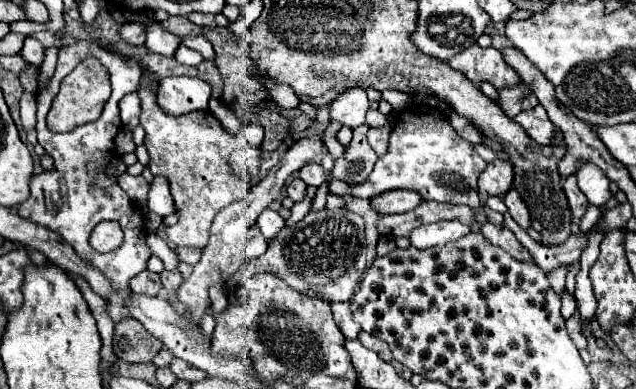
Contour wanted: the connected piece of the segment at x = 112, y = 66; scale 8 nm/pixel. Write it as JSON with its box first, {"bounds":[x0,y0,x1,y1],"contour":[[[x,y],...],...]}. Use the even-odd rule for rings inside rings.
{"bounds":[17,41,151,323],"contour":[[[75,41],[75,43],[59,49],[59,61],[57,61],[55,73],[47,81],[47,85],[43,87],[43,83],[37,77],[37,85],[39,85],[39,91],[37,91],[39,93],[37,95],[37,141],[53,157],[55,165],[51,171],[43,171],[41,175],[31,177],[31,197],[17,207],[17,213],[20,216],[57,231],[79,253],[79,257],[83,257],[85,261],[91,261],[99,271],[103,271],[113,281],[113,295],[107,299],[107,313],[113,319],[113,323],[129,317],[129,313],[125,311],[129,279],[135,277],[137,273],[141,273],[147,267],[147,259],[151,257],[151,249],[147,249],[147,243],[145,243],[145,235],[147,235],[145,217],[135,207],[135,203],[129,199],[129,195],[117,185],[115,177],[109,177],[105,173],[105,167],[111,163],[113,157],[117,157],[115,137],[123,129],[121,119],[119,119],[119,99],[125,93],[139,89],[139,77],[141,77],[141,69],[139,69],[137,61],[127,63],[127,61],[119,59],[117,55],[101,49],[93,41]],[[89,55],[97,57],[99,61],[103,61],[103,65],[107,65],[107,69],[111,73],[111,83],[113,83],[113,97],[109,97],[109,101],[105,103],[103,113],[99,115],[97,121],[79,125],[67,133],[53,133],[47,129],[45,117],[47,117],[47,111],[51,109],[53,97],[59,93],[59,83],[67,73],[71,73],[75,69],[77,63],[81,63]],[[101,221],[119,221],[121,223],[125,241],[119,249],[109,251],[109,253],[99,253],[99,251],[91,249],[89,235],[91,235],[93,227]]]}

